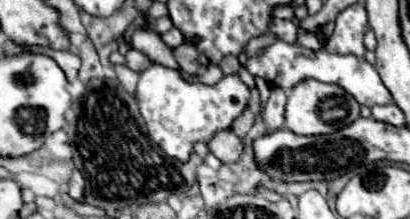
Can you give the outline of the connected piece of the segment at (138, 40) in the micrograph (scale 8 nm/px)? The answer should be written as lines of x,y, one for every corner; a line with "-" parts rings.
137,29
131,37
133,47
137,47
141,53
145,53
153,63
173,67
177,69
177,61
173,57
171,47
167,47
161,39
161,35
153,29

